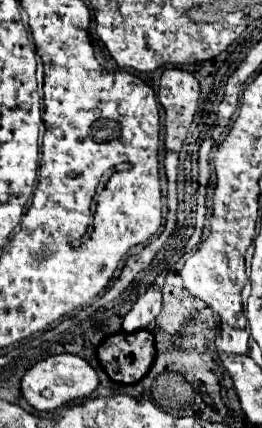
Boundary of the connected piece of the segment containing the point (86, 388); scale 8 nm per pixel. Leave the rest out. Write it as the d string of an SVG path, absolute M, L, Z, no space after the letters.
M74 354L50 356L46 360L34 364L30 370L26 370L26 374L20 380L22 396L36 410L60 408L60 406L64 406L68 402L90 396L96 388L98 388L98 374L94 372L94 368L84 358L74 356Z

